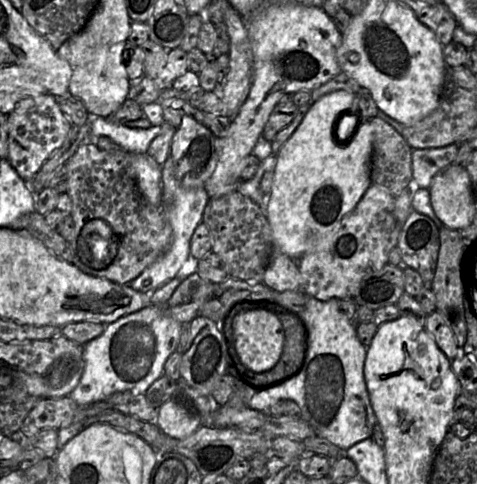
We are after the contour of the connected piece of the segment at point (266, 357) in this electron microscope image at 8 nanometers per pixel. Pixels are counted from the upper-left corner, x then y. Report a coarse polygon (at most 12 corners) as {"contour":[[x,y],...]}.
{"contour":[[263,309],[233,320],[240,361],[262,373],[279,361],[284,328]]}

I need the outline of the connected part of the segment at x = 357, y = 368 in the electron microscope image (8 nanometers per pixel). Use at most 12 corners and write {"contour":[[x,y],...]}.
{"contour":[[308,296],[301,372],[251,392],[264,412],[293,400],[342,450],[371,438],[367,348],[338,309]]}

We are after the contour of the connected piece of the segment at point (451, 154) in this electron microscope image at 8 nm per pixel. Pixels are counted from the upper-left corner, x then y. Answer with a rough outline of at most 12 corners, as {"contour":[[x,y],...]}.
{"contour":[[458,144],[413,149],[415,185],[428,189],[454,162]]}

